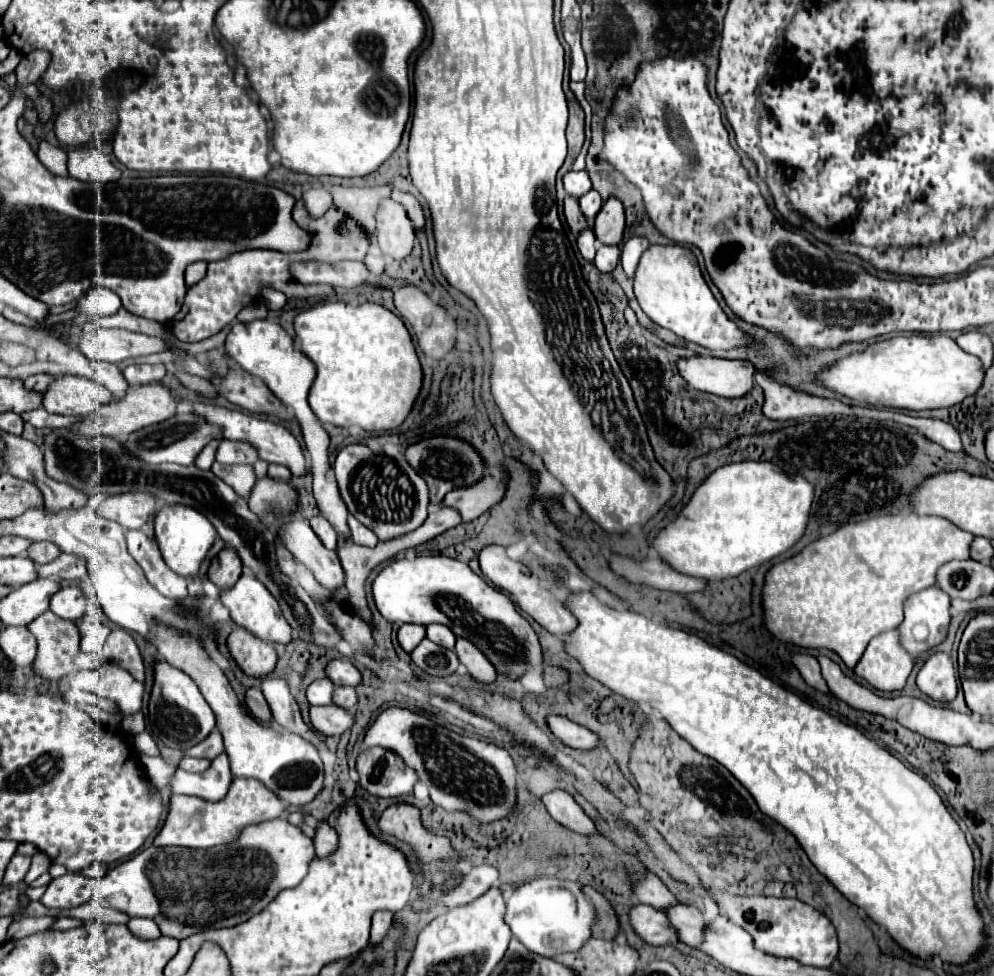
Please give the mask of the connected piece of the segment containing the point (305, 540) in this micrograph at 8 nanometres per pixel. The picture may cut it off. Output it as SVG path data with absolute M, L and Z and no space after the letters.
M297 514L291 516L291 522L283 524L283 542L287 550L295 556L297 562L305 564L315 580L325 586L329 592L337 592L345 584L345 572L341 568L339 556L333 550L323 548L319 538L311 530L309 522L301 520Z

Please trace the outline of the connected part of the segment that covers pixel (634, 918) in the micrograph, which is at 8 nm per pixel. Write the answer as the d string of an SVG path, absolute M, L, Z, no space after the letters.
M645 904L631 910L631 926L645 942L653 946L667 946L677 938L677 930L671 926L667 914Z

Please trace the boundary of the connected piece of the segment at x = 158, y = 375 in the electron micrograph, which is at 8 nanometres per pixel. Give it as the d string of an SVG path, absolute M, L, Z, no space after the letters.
M141 364L141 366L127 366L125 368L125 380L131 386L143 386L143 384L159 382L159 380L163 380L165 374L167 374L165 364Z

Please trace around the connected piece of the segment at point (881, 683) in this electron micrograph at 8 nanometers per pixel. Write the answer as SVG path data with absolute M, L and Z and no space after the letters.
M913 512L879 516L859 524L845 524L831 536L819 538L805 546L799 554L775 564L765 574L765 584L761 590L763 624L767 632L771 632L781 642L795 644L799 648L833 650L847 668L855 668L853 672L857 676L865 678L873 688L881 692L901 690L913 670L913 658L907 656L903 648L899 648L897 630L893 630L895 624L903 620L903 600L913 592L933 586L935 572L941 564L967 558L967 544L971 544L971 540L973 534L967 534L945 518L915 516Z

